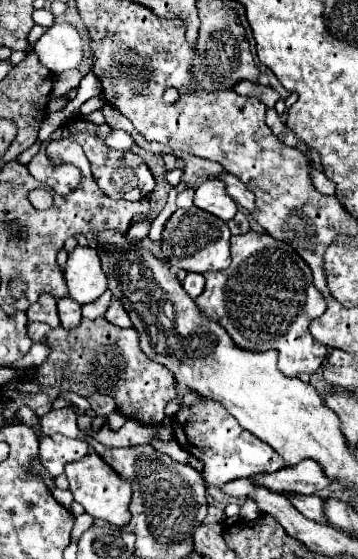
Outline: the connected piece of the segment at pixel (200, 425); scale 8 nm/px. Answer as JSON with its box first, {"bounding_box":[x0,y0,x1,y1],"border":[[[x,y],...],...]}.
{"bounding_box":[172,397,282,485],"border":[[[200,397],[198,403],[190,407],[180,407],[172,419],[174,439],[196,459],[204,463],[206,483],[222,485],[240,477],[254,477],[258,473],[274,473],[282,469],[282,457],[268,445],[262,443],[256,435],[242,429],[238,421],[222,407],[222,403]]]}

